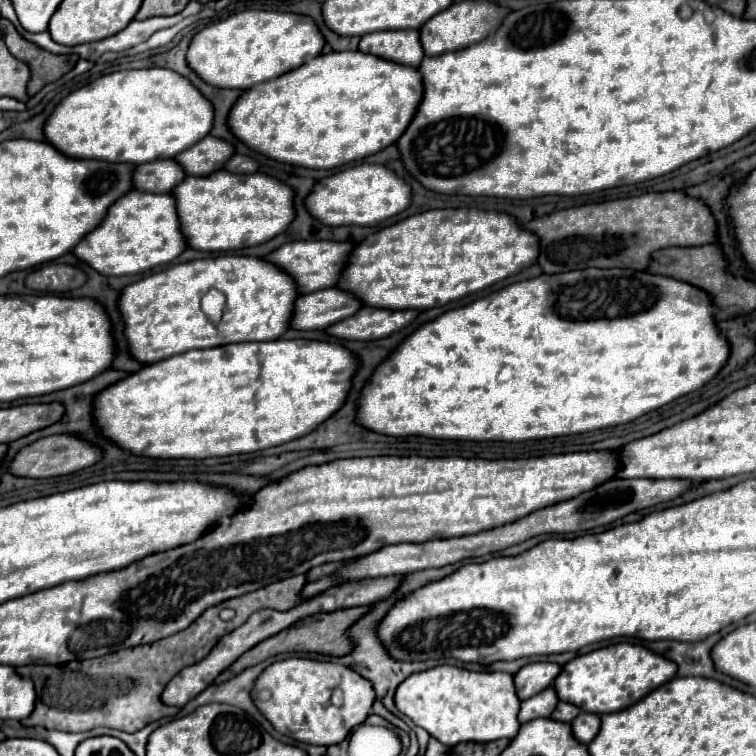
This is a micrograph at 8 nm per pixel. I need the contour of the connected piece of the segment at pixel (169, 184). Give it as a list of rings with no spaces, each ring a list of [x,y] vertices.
[[[155,160],[137,166],[137,190],[169,194],[185,180],[185,170],[177,160]]]

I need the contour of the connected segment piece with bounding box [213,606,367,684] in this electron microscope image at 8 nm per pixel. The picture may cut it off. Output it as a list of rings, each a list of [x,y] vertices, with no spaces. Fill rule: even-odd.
[[[359,606],[359,608],[345,608],[345,610],[335,610],[335,612],[321,612],[319,616],[307,616],[307,618],[305,618],[305,624],[303,624],[303,620],[299,620],[299,622],[295,622],[293,626],[289,626],[289,630],[281,630],[279,634],[275,634],[275,636],[271,636],[271,638],[259,642],[257,646],[253,646],[251,650],[247,650],[245,654],[241,654],[227,670],[223,670],[223,672],[215,678],[213,684],[223,684],[223,682],[227,682],[229,678],[233,678],[235,674],[243,672],[243,670],[249,668],[249,666],[255,666],[255,664],[259,664],[259,662],[263,662],[263,660],[267,660],[267,658],[271,658],[273,654],[277,656],[277,654],[285,654],[285,652],[315,652],[315,654],[343,656],[343,654],[347,654],[349,648],[351,648],[349,640],[345,638],[345,630],[347,630],[361,614],[365,614],[365,612],[367,612],[367,608],[365,608],[365,606]]]

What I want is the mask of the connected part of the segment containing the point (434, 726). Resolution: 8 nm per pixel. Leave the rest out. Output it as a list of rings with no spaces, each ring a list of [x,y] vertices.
[[[437,666],[417,672],[395,692],[395,704],[401,714],[409,716],[415,726],[425,728],[441,744],[453,748],[459,742],[491,742],[515,738],[519,724],[519,698],[513,676],[505,672],[469,672],[457,666]]]

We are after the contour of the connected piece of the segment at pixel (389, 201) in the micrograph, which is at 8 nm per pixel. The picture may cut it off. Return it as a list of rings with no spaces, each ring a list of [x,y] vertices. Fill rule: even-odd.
[[[359,164],[319,180],[305,200],[309,212],[327,226],[377,226],[411,206],[411,186],[379,164]]]

